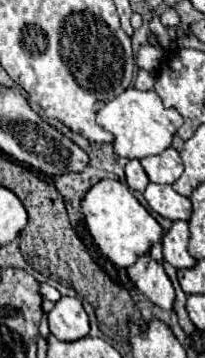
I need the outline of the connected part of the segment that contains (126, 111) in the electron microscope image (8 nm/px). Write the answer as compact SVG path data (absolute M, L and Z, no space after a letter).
M128 87L98 111L98 123L114 135L112 147L120 157L142 159L160 155L170 147L176 129L182 125L182 117L176 109L166 109L154 91L138 91L134 87Z

